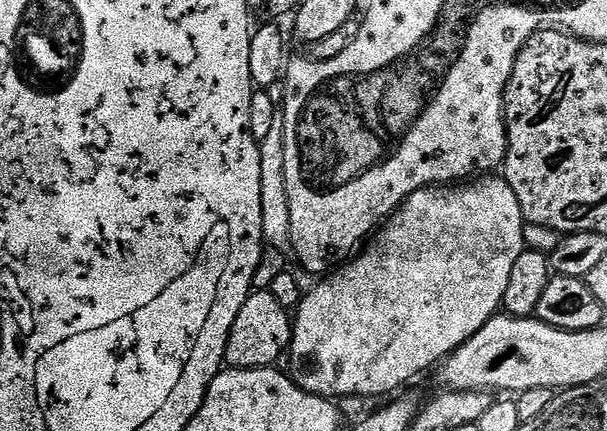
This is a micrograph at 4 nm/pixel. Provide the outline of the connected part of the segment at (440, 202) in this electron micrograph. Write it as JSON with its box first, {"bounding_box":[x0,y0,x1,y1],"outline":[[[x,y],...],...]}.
{"bounding_box":[289,175,525,399],"outline":[[[483,175],[470,183],[451,183],[446,187],[428,187],[408,195],[402,205],[391,214],[386,224],[374,234],[373,240],[370,242],[372,245],[367,250],[364,248],[354,259],[340,264],[330,275],[316,280],[319,282],[312,289],[308,288],[304,292],[303,299],[299,302],[299,308],[293,313],[289,350],[289,358],[291,357],[292,363],[295,364],[295,373],[293,372],[295,384],[300,385],[304,393],[315,393],[318,397],[340,399],[347,396],[361,396],[372,399],[372,397],[384,396],[383,398],[386,398],[391,395],[386,395],[386,393],[401,388],[406,381],[413,380],[418,373],[425,372],[430,365],[438,366],[456,349],[462,347],[474,333],[481,331],[481,327],[485,327],[489,318],[500,312],[505,287],[509,287],[509,274],[513,271],[513,263],[517,263],[517,255],[521,255],[525,248],[524,224],[521,203],[517,203],[517,195],[513,195],[513,187],[509,187],[509,183],[499,175]]]}

